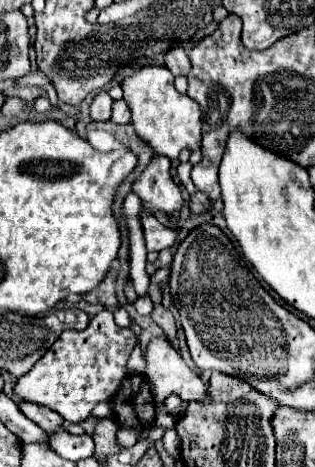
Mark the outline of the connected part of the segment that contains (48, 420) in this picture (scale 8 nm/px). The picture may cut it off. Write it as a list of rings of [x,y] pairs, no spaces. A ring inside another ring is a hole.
[[[19,401],[19,409],[25,417],[35,421],[43,431],[57,431],[63,425],[63,417],[59,413],[53,413],[51,409],[45,409],[43,405],[33,405],[29,401]]]

